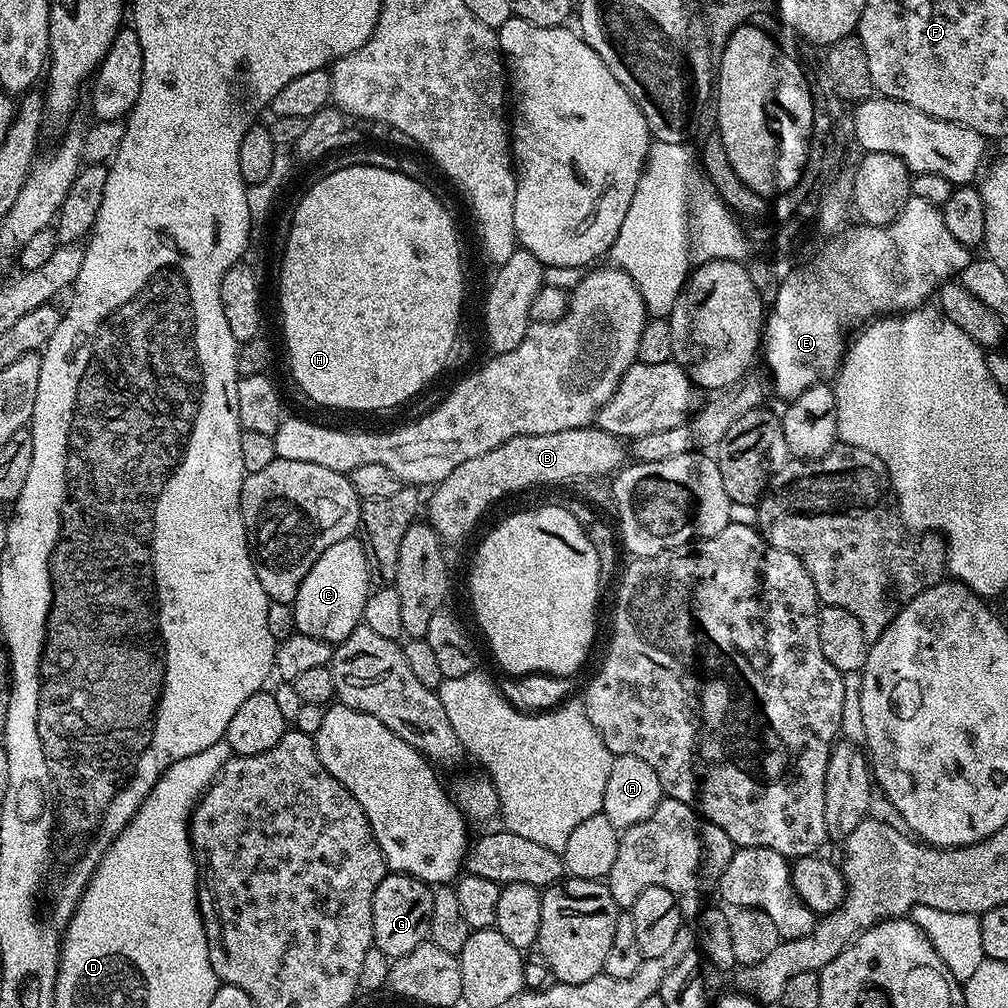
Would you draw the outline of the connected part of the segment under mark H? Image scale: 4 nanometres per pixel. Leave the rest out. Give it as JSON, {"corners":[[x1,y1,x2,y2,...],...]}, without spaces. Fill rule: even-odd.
{"corners":[[351,164,345,168,339,168,333,172,323,173,304,192,304,197,296,204,296,209,292,212,292,224,287,225,288,237,284,243,284,251,279,257,280,260,280,316,284,319,284,344,288,347,288,364,292,367,292,376,296,379,296,384,313,400,316,404,325,404,328,408,349,408,352,412,376,412,379,408,396,408,399,404,407,402,411,396,416,396,432,379,439,377,440,360,444,360,444,352,448,352,448,344,458,344,458,334,460,328,460,307,464,304,464,264,460,261,460,240,456,237,456,224,452,221,452,216,448,213,445,201,434,193,422,182,410,178,401,172,379,168,373,164]]}

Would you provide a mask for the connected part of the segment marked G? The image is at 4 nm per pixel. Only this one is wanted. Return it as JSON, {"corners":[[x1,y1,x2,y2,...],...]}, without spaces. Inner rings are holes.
{"corners":[[392,872,378,882,372,903,372,942,389,958,410,954,414,946,428,940,430,914,434,914,432,888,418,878,405,876,402,872]]}

